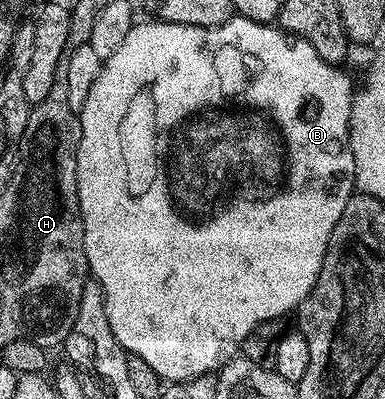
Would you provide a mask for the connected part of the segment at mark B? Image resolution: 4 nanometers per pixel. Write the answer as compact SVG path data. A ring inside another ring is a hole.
M233 16L223 25L217 25L209 29L208 27L188 27L180 23L168 23L161 19L146 19L143 23L134 24L128 31L128 36L124 38L124 43L112 51L110 57L105 58L102 63L100 75L96 75L96 83L92 83L92 91L88 91L88 99L84 99L80 110L80 120L82 122L82 134L78 144L78 166L76 167L76 183L78 184L78 206L82 212L82 234L84 235L84 251L86 252L86 262L90 264L90 273L93 280L98 282L102 289L102 298L106 304L106 314L108 315L108 327L112 327L112 335L132 357L139 357L156 371L156 375L166 383L185 383L193 381L195 377L202 377L206 374L213 374L221 370L227 361L239 356L244 339L260 323L265 321L277 321L285 318L285 313L293 314L302 300L312 291L316 279L320 275L320 267L324 263L324 255L330 246L330 236L340 223L340 215L344 215L344 207L348 199L356 192L354 184L354 156L350 146L350 112L356 92L356 85L350 82L348 74L342 67L328 63L316 55L312 48L312 43L308 43L303 37L287 35L281 28L270 23L261 21L250 21L246 17Z

